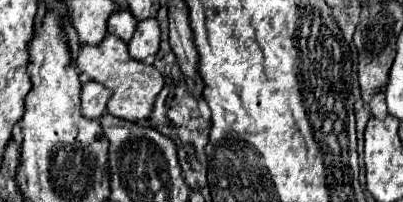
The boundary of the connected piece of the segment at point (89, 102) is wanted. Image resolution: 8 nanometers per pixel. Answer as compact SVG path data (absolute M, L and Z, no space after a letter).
M89 81L87 85L83 85L81 89L81 113L87 119L99 119L99 115L105 111L105 105L111 97L111 91L107 87L103 87L101 83L93 83Z

